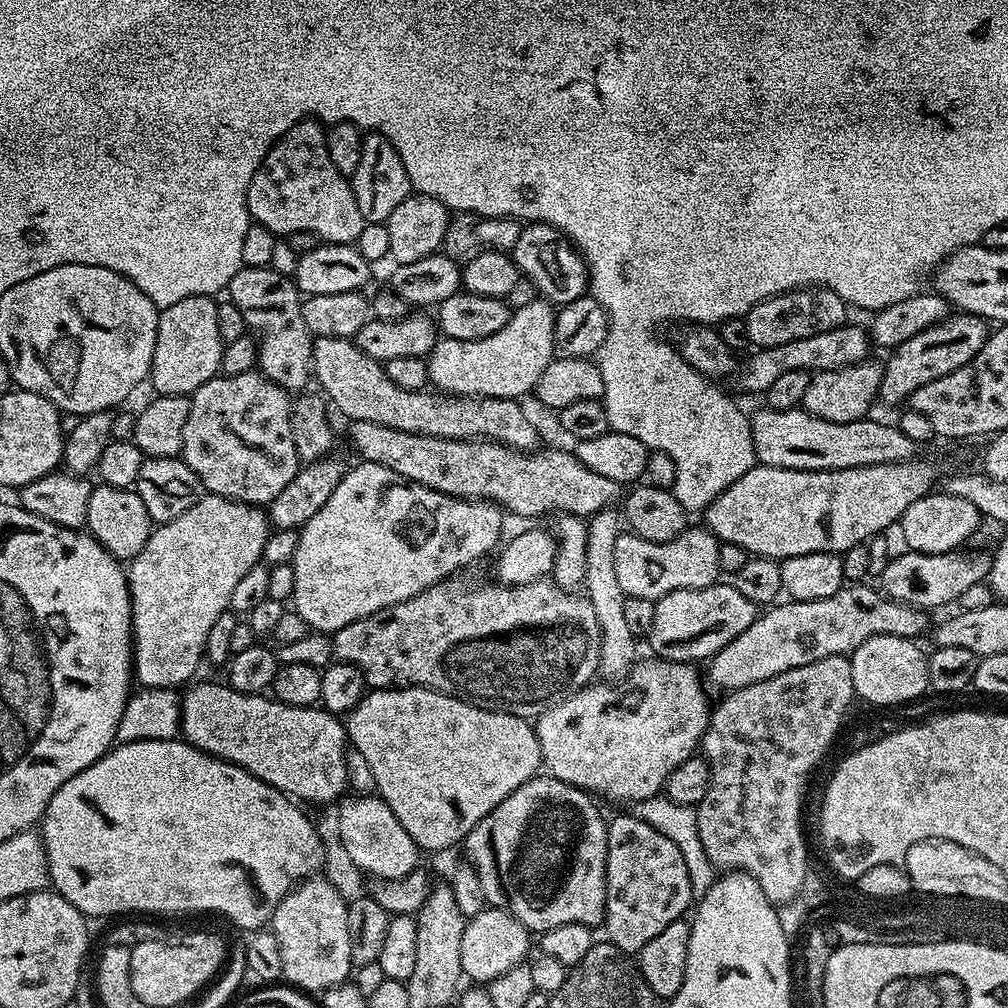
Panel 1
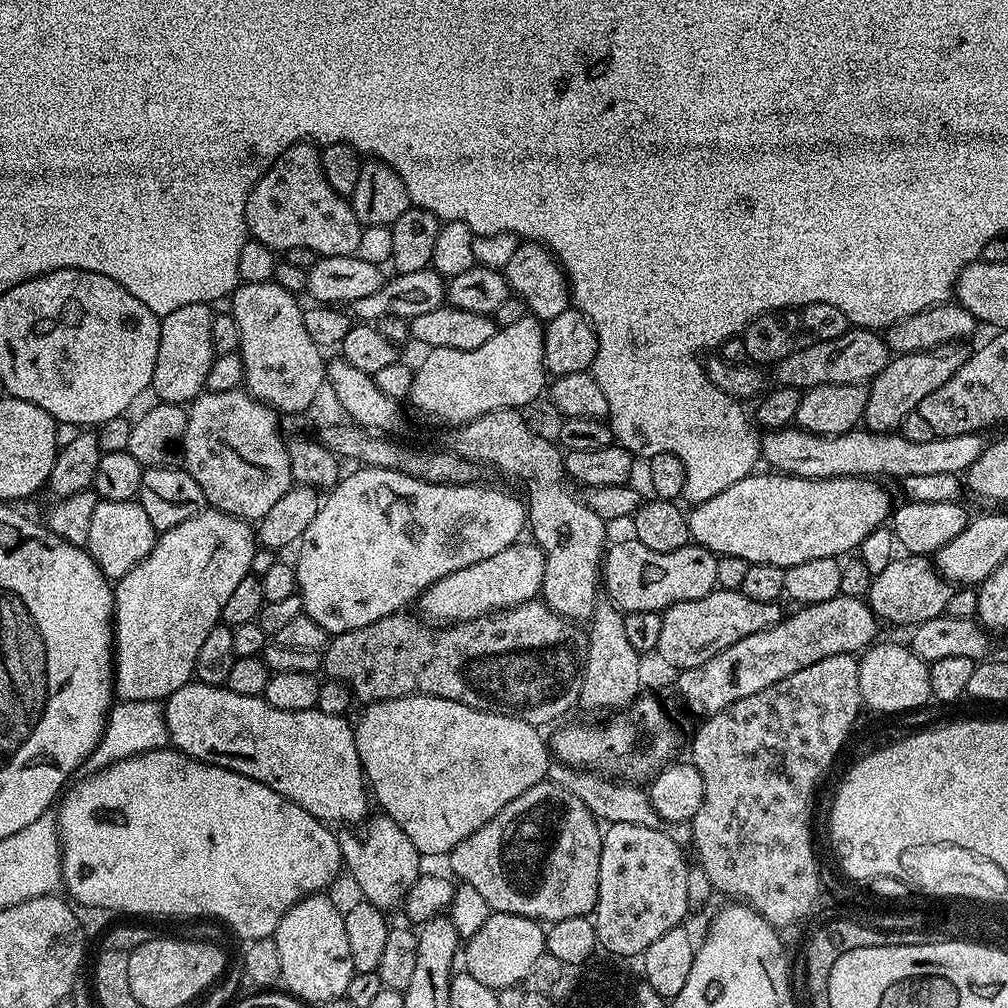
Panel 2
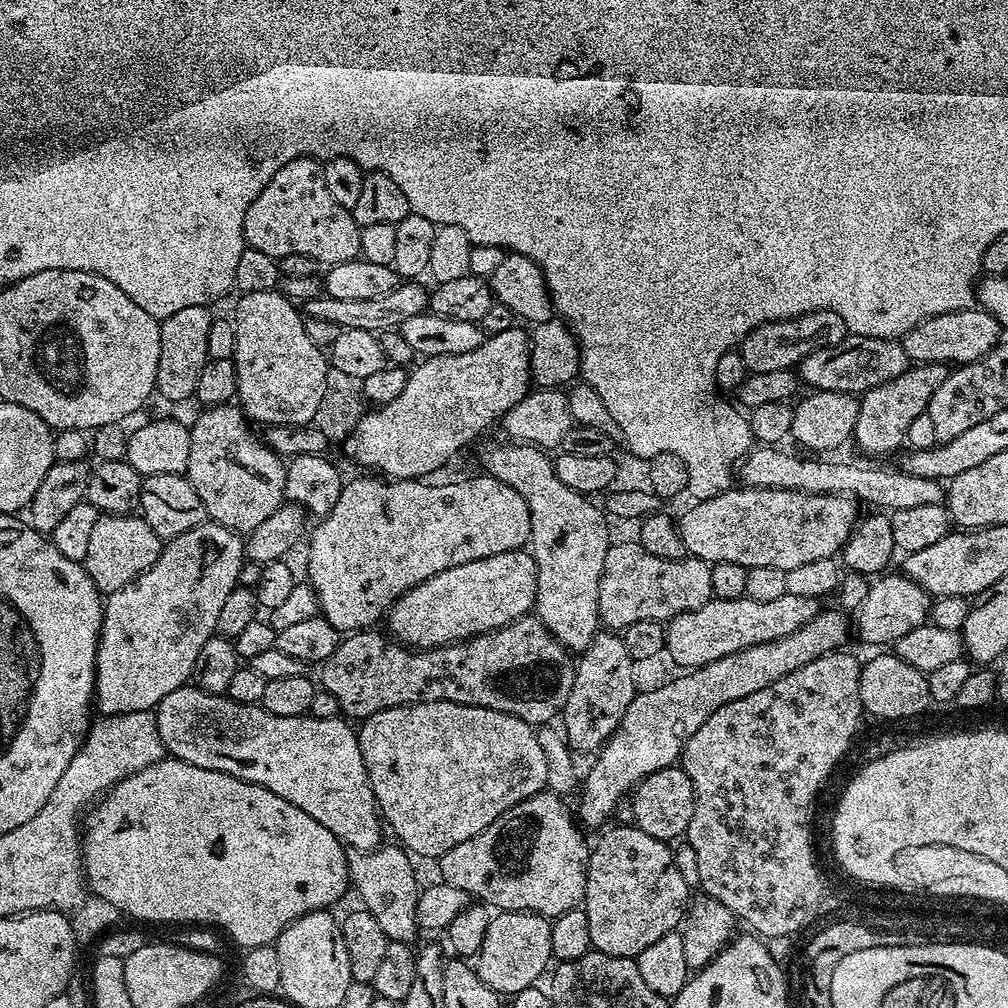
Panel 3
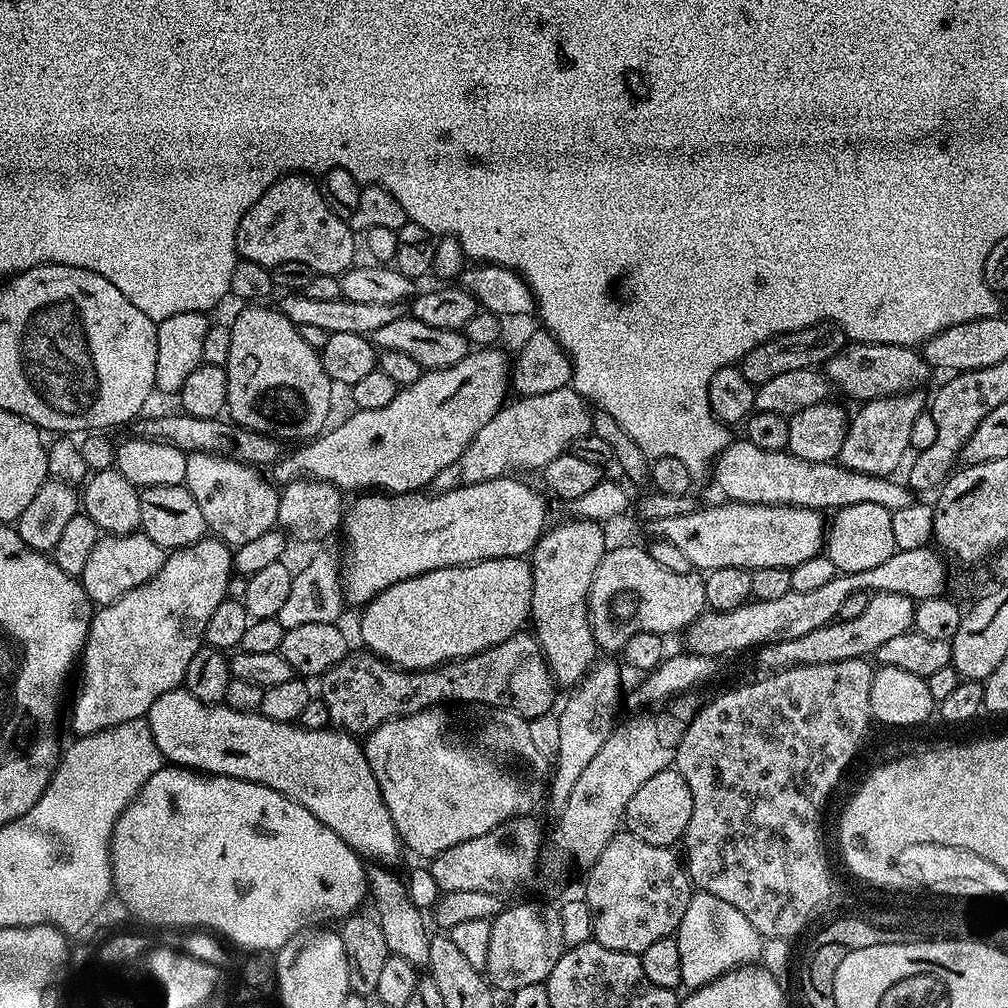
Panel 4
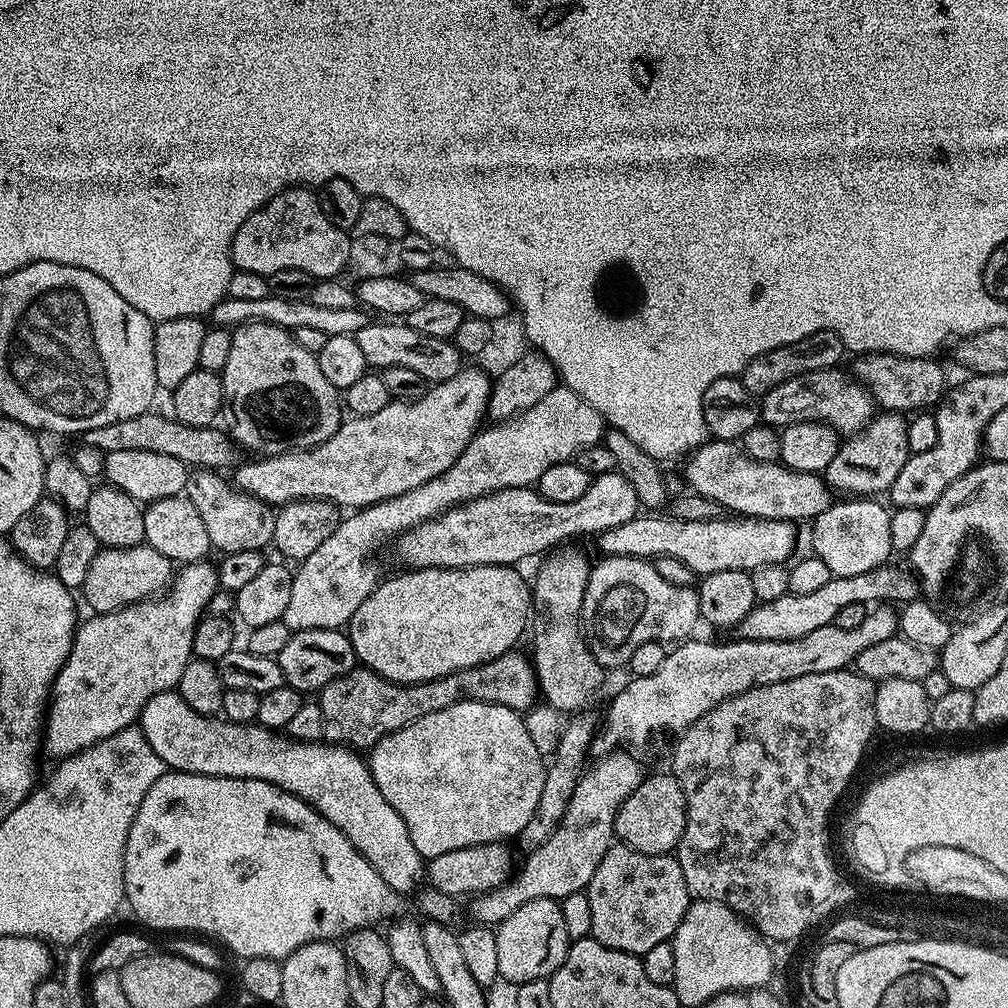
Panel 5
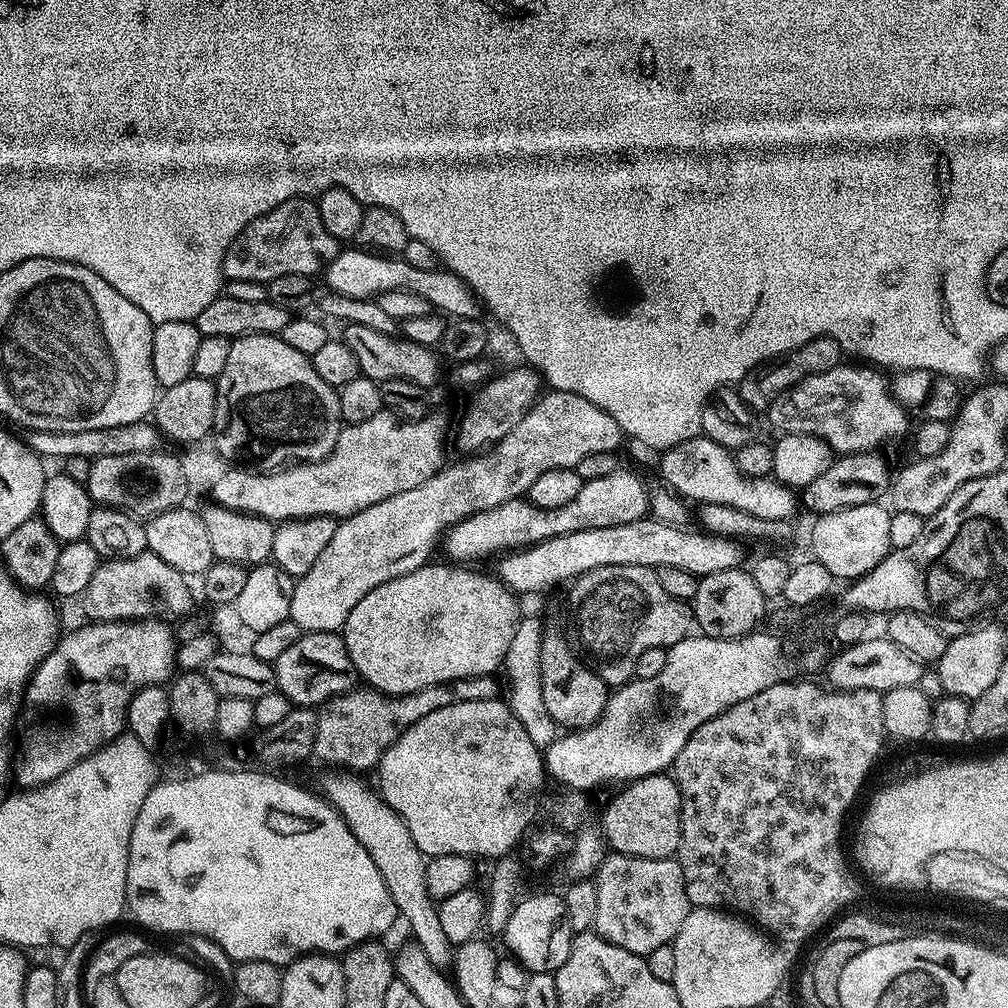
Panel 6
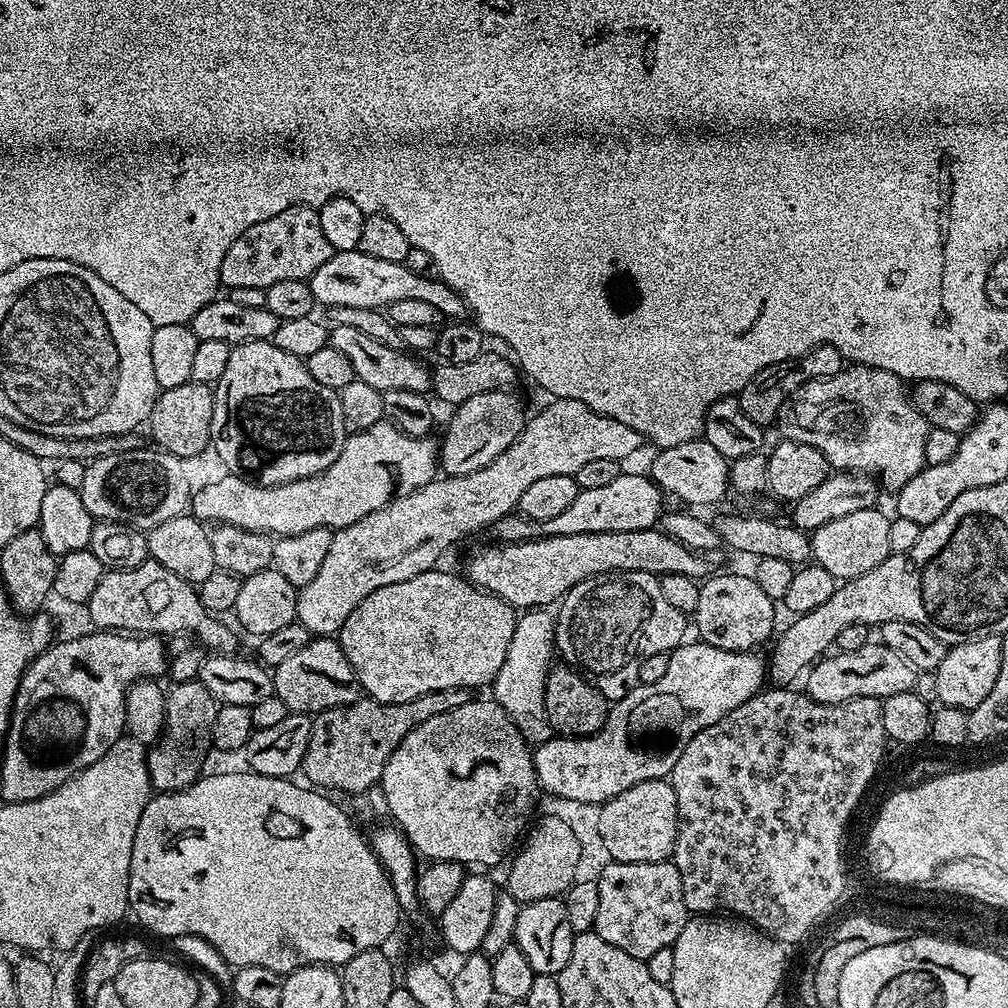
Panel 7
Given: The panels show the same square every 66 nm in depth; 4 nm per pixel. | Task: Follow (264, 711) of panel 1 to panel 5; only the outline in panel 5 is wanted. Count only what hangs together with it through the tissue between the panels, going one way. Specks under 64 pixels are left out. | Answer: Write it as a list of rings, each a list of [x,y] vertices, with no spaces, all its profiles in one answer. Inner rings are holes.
[[[179,691],[154,694],[150,702],[146,702],[140,712],[138,726],[150,744],[154,754],[162,758],[162,762],[169,769],[178,772],[197,772],[203,776],[229,776],[239,780],[261,780],[278,786],[283,792],[294,794],[302,802],[322,813],[327,820],[359,850],[362,858],[378,870],[382,882],[401,894],[415,893],[422,877],[426,872],[425,861],[414,850],[414,842],[410,842],[410,833],[406,830],[406,822],[398,818],[398,810],[382,798],[382,790],[372,777],[372,770],[367,759],[364,760],[359,751],[345,748],[342,744],[329,744],[317,742],[315,744],[303,744],[300,740],[289,740],[287,735],[271,728],[264,728],[255,722],[250,724],[235,724],[215,715],[203,716],[196,712],[180,697]]]

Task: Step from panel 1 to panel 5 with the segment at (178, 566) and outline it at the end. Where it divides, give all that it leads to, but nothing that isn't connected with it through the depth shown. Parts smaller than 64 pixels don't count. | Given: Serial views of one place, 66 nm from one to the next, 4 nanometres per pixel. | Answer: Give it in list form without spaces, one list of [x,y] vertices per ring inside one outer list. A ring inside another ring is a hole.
[[[207,559],[197,560],[194,564],[185,564],[175,573],[174,579],[167,589],[163,598],[153,598],[151,600],[139,600],[137,604],[131,604],[125,608],[119,608],[113,612],[101,612],[99,614],[89,615],[89,620],[79,625],[72,639],[72,649],[66,658],[66,662],[62,666],[62,670],[56,676],[55,682],[50,689],[50,699],[46,705],[46,719],[42,729],[42,748],[46,753],[56,756],[55,758],[63,758],[65,756],[73,756],[82,750],[86,750],[90,746],[94,746],[98,742],[102,742],[102,738],[110,738],[110,734],[118,734],[118,730],[126,730],[133,727],[140,719],[140,712],[144,709],[146,702],[150,702],[150,698],[154,698],[154,694],[162,694],[163,692],[171,692],[179,689],[180,679],[182,678],[182,670],[186,670],[186,666],[193,660],[192,647],[194,646],[194,630],[205,615],[207,604],[213,603],[214,597],[218,591],[216,582],[215,563],[208,564]]]

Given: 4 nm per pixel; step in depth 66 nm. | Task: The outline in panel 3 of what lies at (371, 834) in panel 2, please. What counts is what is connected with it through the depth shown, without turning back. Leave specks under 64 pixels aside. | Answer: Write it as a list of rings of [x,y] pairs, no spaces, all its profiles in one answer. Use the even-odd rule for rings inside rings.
[[[385,843],[372,849],[371,852],[352,850],[348,852],[348,874],[351,887],[356,888],[363,907],[374,918],[378,918],[378,926],[386,930],[389,941],[397,940],[403,944],[415,941],[418,925],[418,898],[422,891],[421,885],[416,885],[416,868],[413,857],[403,847],[395,843]]]

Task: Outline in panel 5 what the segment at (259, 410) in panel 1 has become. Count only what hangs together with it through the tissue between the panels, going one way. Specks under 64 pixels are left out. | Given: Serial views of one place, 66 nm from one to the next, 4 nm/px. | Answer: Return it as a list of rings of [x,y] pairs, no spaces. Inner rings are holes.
[[[196,470],[189,475],[186,495],[190,502],[198,510],[203,524],[206,525],[206,534],[210,534],[210,542],[213,549],[220,554],[230,552],[242,552],[244,550],[254,550],[259,552],[267,549],[272,544],[274,538],[274,522],[276,521],[277,509],[268,504],[265,500],[259,500],[250,495],[249,492],[241,492],[239,488],[228,484],[223,480],[221,473],[216,470]]]

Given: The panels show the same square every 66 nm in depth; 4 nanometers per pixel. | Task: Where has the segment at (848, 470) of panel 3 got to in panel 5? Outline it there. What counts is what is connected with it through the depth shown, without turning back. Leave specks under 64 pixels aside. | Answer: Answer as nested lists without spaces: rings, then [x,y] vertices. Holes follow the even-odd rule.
[[[709,439],[685,460],[688,460],[682,468],[685,485],[700,496],[718,502],[721,509],[738,516],[811,522],[834,502],[833,489],[828,487],[823,475],[799,472],[774,460],[758,462],[747,456],[743,447],[734,440]]]

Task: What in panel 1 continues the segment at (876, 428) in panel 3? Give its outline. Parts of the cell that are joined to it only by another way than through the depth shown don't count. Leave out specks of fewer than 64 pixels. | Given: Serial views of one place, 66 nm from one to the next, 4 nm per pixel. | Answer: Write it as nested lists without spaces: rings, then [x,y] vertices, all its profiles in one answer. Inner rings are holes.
[[[952,314],[948,319],[940,321],[932,328],[922,330],[914,338],[902,342],[902,346],[891,349],[888,361],[883,361],[884,373],[880,379],[879,399],[888,404],[900,404],[907,401],[926,382],[934,382],[934,378],[942,378],[962,366],[966,366],[982,350],[988,341],[990,328],[979,316]]]

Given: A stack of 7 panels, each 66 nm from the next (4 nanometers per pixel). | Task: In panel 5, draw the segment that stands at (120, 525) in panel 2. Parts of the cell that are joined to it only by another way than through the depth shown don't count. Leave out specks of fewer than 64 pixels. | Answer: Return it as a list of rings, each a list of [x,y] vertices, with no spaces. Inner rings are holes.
[[[147,542],[129,548],[101,547],[86,574],[82,595],[85,602],[92,607],[93,613],[113,612],[137,604],[139,600],[159,597],[171,585],[173,579],[172,561],[158,554],[158,550],[151,548]]]

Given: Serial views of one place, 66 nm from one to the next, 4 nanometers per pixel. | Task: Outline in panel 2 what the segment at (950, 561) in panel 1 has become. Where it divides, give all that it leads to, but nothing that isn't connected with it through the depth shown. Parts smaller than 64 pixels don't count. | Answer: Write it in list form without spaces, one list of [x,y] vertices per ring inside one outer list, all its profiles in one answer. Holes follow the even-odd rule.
[[[911,554],[901,557],[901,560],[893,558],[886,570],[873,575],[866,599],[877,621],[915,626],[945,615],[954,591],[953,585],[936,571],[931,559]]]

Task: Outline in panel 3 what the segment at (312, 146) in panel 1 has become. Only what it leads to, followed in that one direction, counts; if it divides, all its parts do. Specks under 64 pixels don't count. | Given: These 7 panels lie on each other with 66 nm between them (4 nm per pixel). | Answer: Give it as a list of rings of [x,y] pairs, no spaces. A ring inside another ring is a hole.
[[[299,156],[286,166],[282,166],[266,182],[262,194],[250,202],[244,219],[244,243],[262,254],[270,254],[277,261],[286,255],[305,255],[316,259],[320,266],[331,266],[338,262],[350,262],[360,256],[361,225],[346,206],[338,206],[338,201],[326,190],[324,169],[321,161],[311,156]]]

